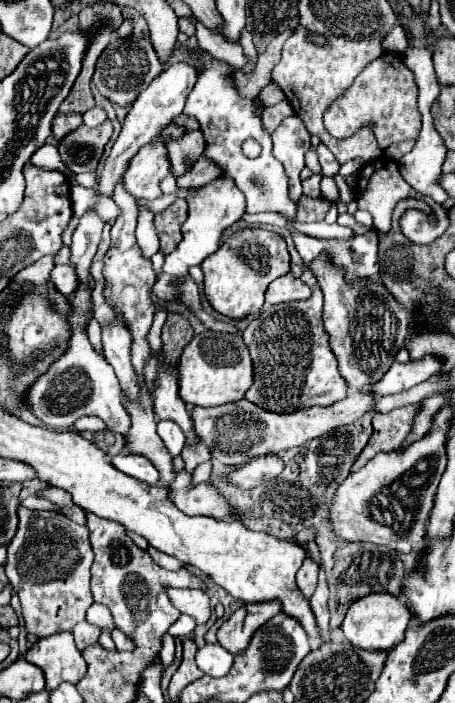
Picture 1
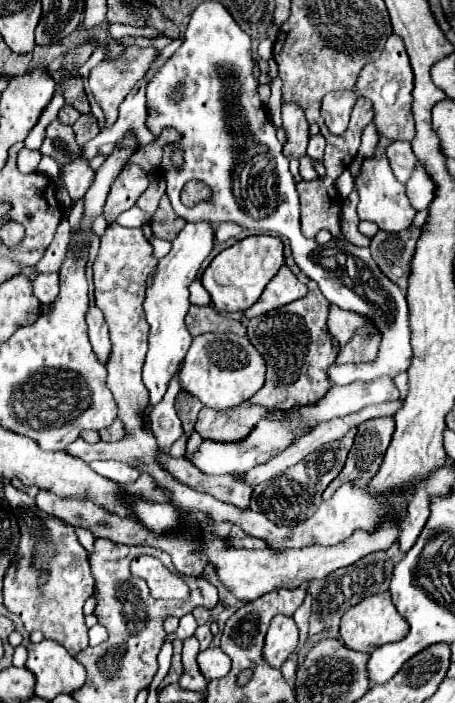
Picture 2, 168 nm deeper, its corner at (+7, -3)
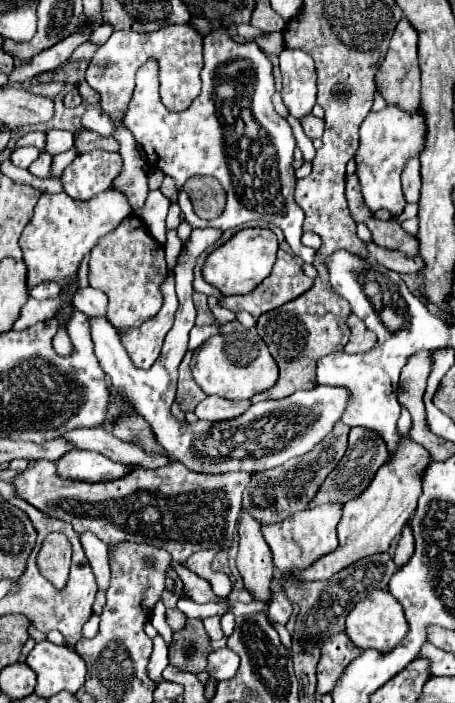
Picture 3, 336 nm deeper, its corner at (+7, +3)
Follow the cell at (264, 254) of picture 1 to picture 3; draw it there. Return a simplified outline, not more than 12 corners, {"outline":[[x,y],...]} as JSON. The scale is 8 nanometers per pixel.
{"outline":[[267,228],[239,230],[213,250],[203,278],[223,296],[251,294],[275,264]]}

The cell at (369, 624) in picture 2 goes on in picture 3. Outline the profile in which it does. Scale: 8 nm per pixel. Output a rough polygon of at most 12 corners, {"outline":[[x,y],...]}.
{"outline":[[385,590],[355,604],[345,632],[363,650],[389,652],[407,626]]}

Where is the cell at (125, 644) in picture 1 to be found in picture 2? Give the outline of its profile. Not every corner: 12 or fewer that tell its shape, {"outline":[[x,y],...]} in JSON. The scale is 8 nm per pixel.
{"outline":[[101,624],[89,628],[89,644],[101,644],[107,630]]}

